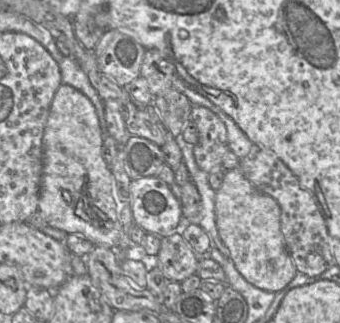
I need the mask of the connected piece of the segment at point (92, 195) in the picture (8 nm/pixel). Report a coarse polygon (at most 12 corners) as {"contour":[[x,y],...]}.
{"contour":[[61,84],[42,138],[48,226],[116,246],[92,102]]}

